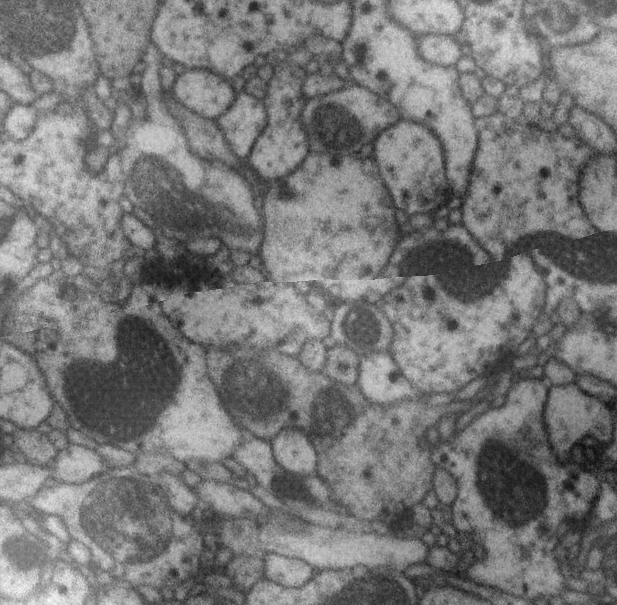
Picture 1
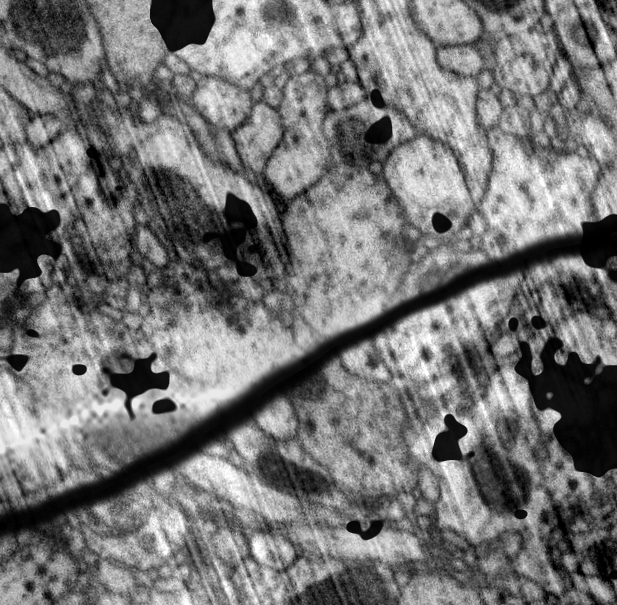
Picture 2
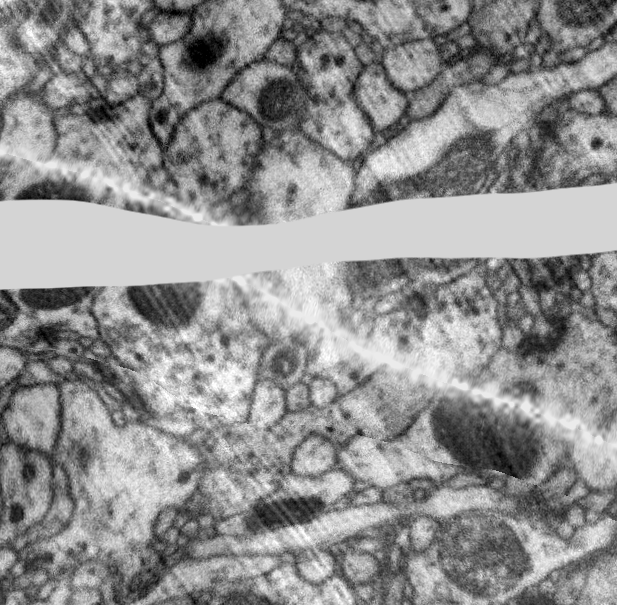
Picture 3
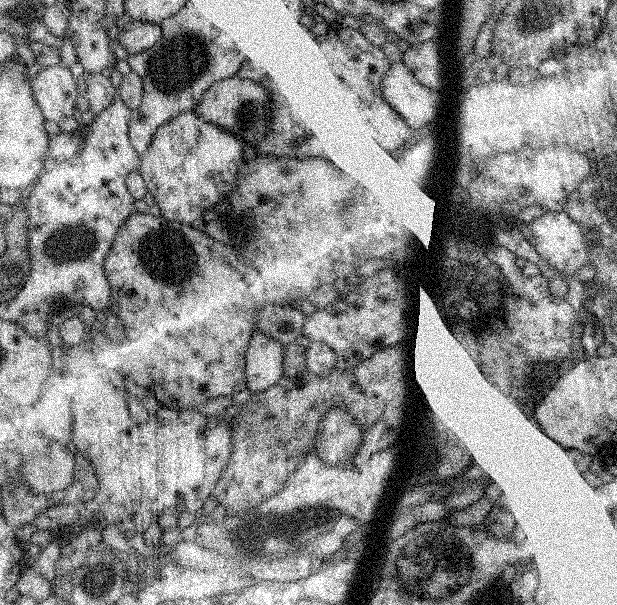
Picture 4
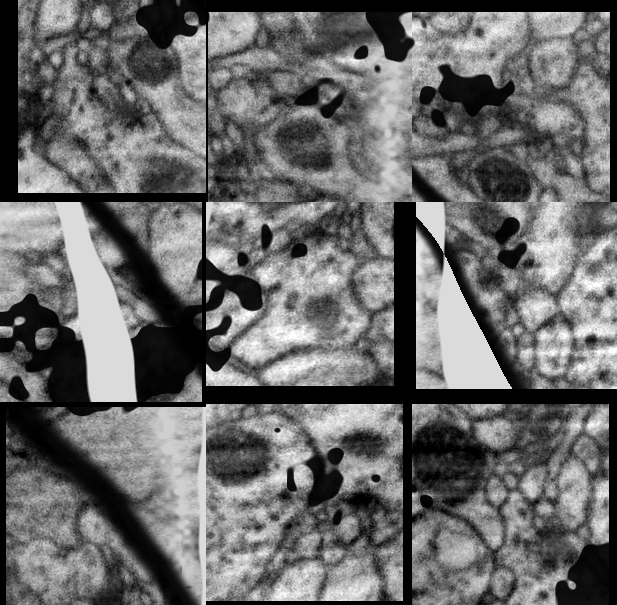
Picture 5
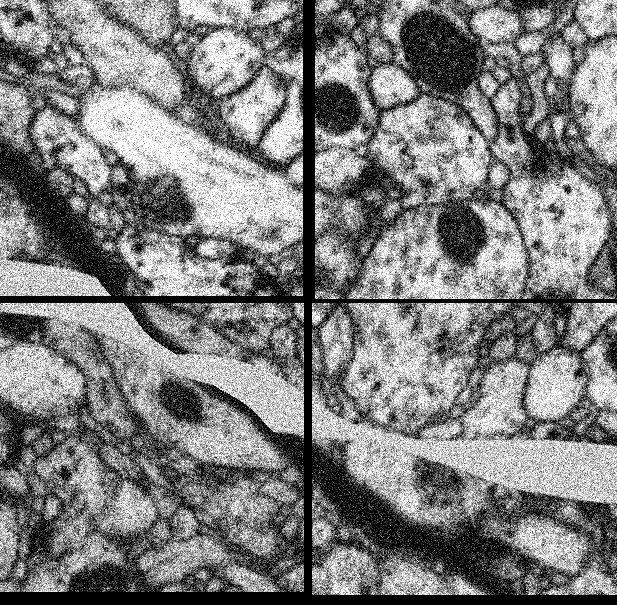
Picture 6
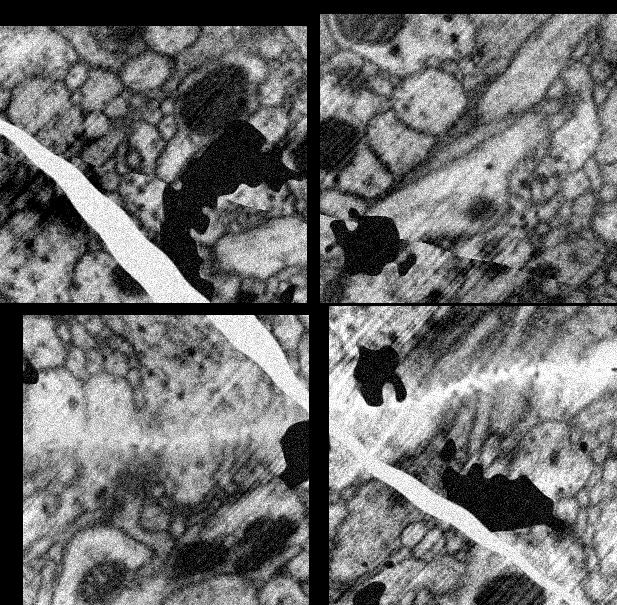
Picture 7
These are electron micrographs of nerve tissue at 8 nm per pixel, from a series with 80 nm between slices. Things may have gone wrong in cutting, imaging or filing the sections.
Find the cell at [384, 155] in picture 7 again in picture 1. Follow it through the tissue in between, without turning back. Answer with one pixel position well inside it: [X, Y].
[242, 125]

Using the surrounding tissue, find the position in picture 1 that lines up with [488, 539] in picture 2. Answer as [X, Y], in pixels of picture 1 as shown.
[500, 548]

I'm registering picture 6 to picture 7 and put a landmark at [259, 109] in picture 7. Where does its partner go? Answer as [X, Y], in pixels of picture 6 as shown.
[397, 65]

